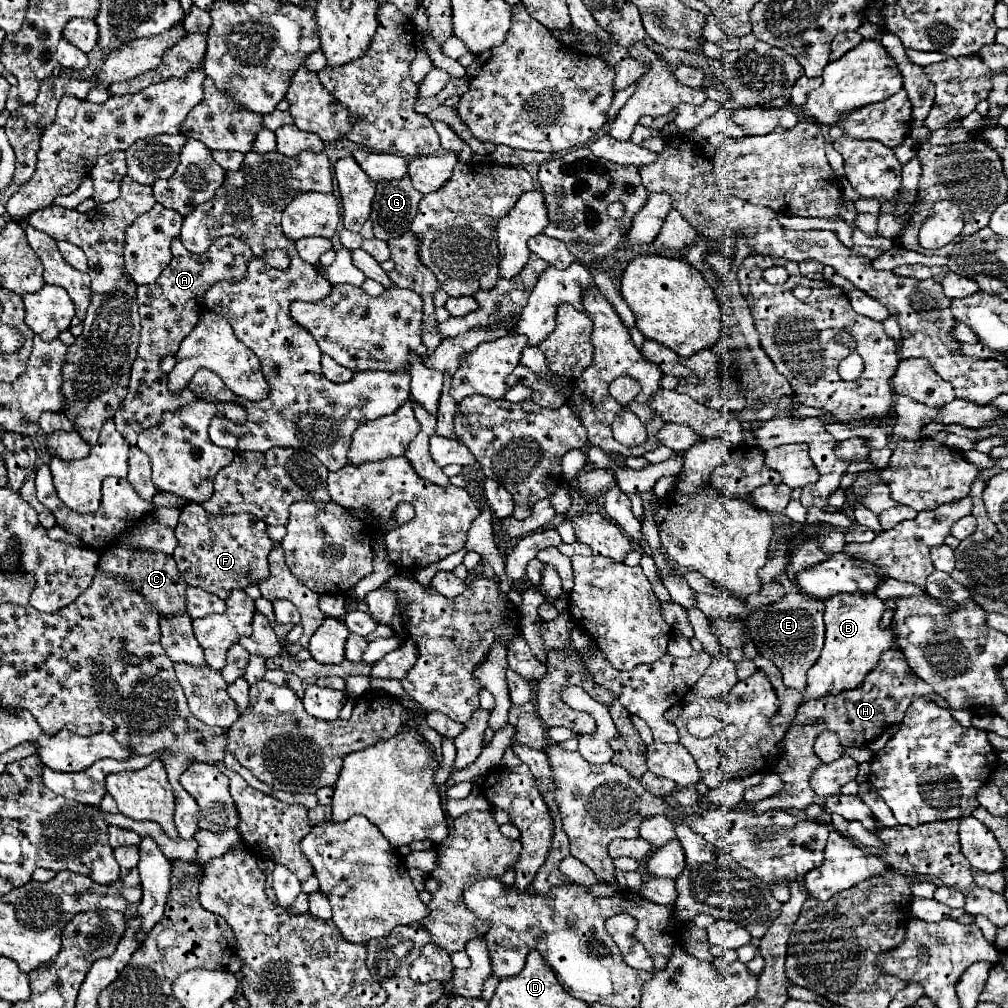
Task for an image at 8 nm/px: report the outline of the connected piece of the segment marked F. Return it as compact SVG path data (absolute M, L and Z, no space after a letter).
M187 504L181 508L179 524L175 528L177 536L177 548L173 552L173 558L177 562L179 572L187 580L189 586L199 586L211 594L217 594L221 600L227 600L229 592L235 588L247 588L249 584L261 584L263 580L269 578L269 564L267 556L273 548L273 542L267 536L267 526L261 524L255 516L249 514L209 514L201 504Z

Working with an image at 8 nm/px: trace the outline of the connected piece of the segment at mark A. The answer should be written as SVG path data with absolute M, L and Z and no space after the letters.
M223 236L215 240L205 254L189 252L179 238L171 242L173 260L161 272L161 276L153 284L137 286L137 304L141 316L141 338L137 348L137 360L131 366L131 378L127 386L127 394L121 402L121 408L115 412L115 426L127 438L131 446L137 444L137 436L143 430L159 426L163 412L175 412L181 406L197 400L193 392L179 392L173 394L167 386L167 374L159 368L159 360L175 354L179 342L195 328L203 310L205 292L219 280L237 282L245 276L245 264L253 258L249 246L237 240L235 236Z

